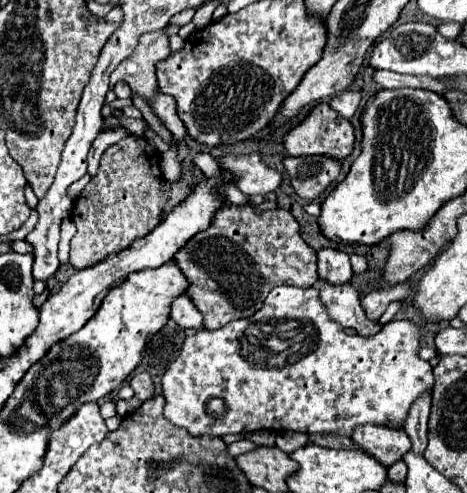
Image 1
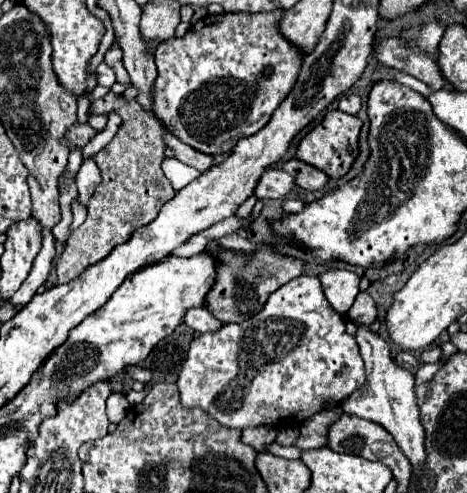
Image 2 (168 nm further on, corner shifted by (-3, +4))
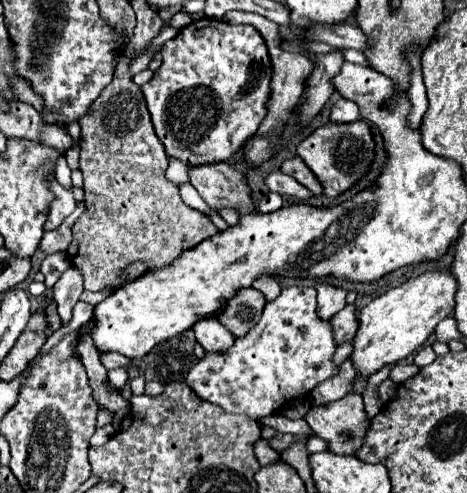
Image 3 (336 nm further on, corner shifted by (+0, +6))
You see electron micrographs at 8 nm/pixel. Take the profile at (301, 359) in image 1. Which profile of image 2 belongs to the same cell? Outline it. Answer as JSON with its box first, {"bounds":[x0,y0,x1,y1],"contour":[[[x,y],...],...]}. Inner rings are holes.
{"bounds":[177,276,367,428],"contour":[[[299,276],[275,290],[265,308],[239,324],[223,324],[211,334],[193,338],[187,360],[177,376],[177,388],[183,408],[201,408],[227,428],[247,426],[285,426],[303,422],[321,410],[329,410],[347,400],[367,382],[359,344],[345,332],[343,316],[331,310],[317,276]]]}

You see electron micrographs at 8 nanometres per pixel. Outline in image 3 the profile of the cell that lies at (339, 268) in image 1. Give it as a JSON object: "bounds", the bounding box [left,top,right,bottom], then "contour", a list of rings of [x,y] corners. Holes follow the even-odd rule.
{"bounds":[318,284,346,320],"contour":[[[320,284],[318,288],[318,316],[322,320],[330,320],[336,312],[346,306],[346,290],[334,288],[330,284]]]}

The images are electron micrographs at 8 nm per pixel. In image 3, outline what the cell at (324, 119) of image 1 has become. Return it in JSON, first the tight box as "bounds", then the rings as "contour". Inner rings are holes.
{"bounds":[298,120,374,198],"contour":[[[364,120],[354,124],[326,124],[300,142],[298,156],[316,174],[318,182],[324,186],[324,194],[328,198],[336,198],[338,194],[350,190],[362,176],[366,176],[374,162],[374,140],[370,126]]]}

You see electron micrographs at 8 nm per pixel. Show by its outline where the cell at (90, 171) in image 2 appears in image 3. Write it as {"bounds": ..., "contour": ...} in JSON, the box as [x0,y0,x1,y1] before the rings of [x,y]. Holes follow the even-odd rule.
{"bounds":[40,202,84,256],"contour":[[[84,202],[76,206],[76,210],[62,222],[60,228],[52,230],[52,232],[46,232],[40,240],[40,250],[50,256],[50,254],[56,254],[56,252],[66,252],[68,250],[68,244],[70,244],[70,230],[72,230],[72,224],[78,220],[78,216],[84,212]]]}

